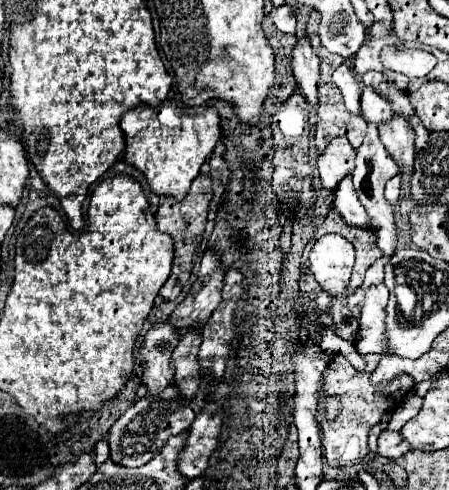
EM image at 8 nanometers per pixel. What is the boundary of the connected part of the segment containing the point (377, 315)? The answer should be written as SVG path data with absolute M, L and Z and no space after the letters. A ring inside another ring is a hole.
M384 282L366 288L364 304L360 312L360 328L356 332L356 350L364 354L384 354L386 350L386 304L388 304L388 290Z

